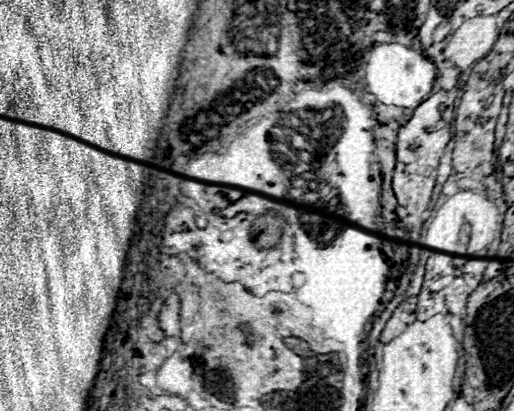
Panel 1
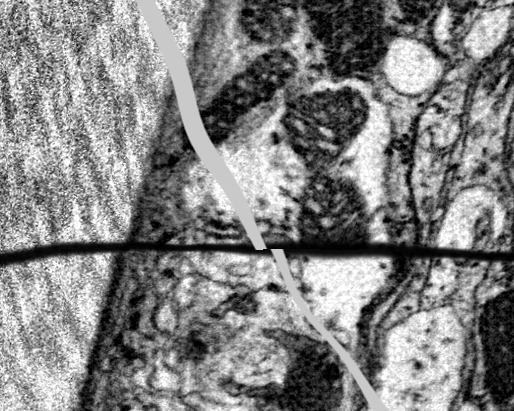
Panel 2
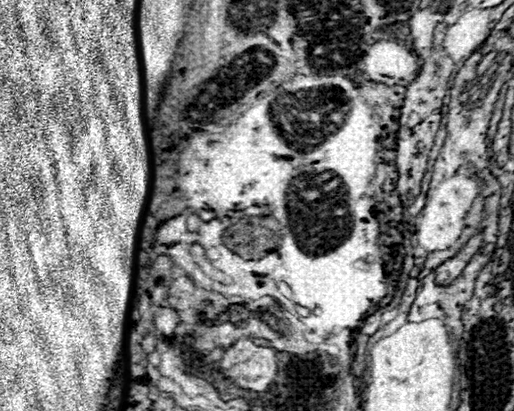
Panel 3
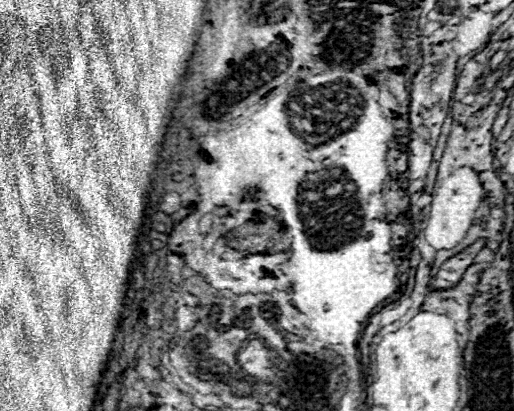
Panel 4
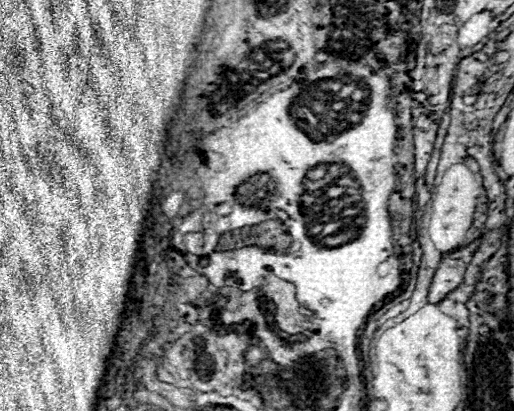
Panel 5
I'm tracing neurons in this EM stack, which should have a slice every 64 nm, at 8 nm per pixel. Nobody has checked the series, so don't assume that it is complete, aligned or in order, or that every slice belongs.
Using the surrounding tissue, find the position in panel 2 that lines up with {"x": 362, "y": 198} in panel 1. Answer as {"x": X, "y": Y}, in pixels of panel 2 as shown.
{"x": 374, "y": 197}

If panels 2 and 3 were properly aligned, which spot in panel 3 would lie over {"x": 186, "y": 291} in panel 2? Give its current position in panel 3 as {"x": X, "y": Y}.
{"x": 180, "y": 298}

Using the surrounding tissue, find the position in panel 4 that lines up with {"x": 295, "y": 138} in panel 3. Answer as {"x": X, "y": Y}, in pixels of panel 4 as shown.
{"x": 304, "y": 138}

